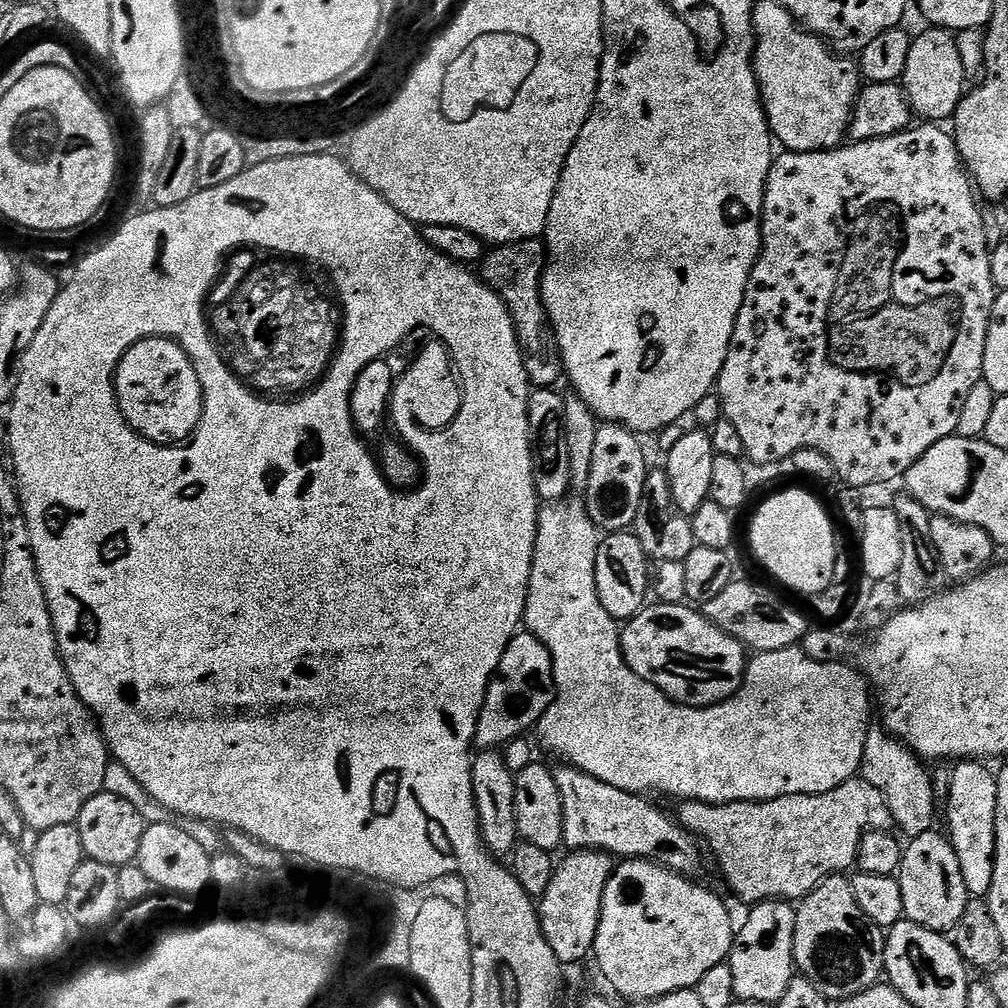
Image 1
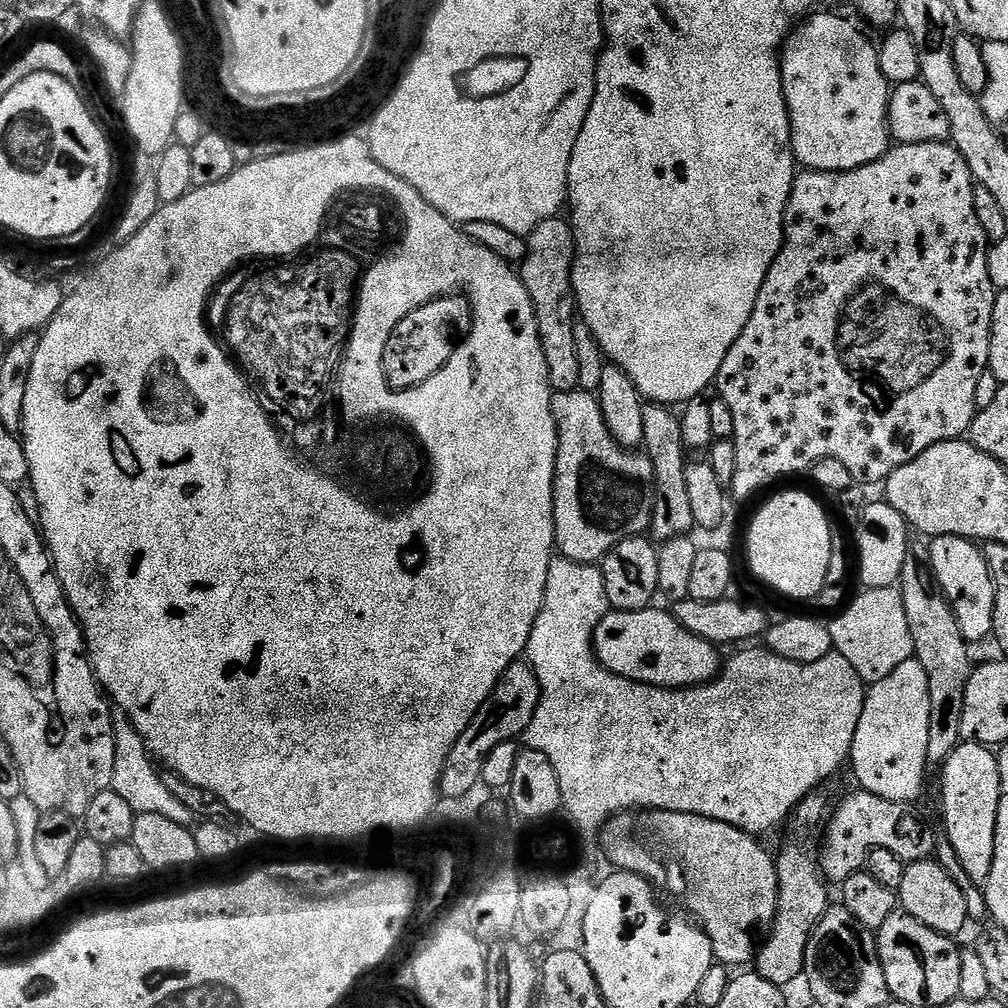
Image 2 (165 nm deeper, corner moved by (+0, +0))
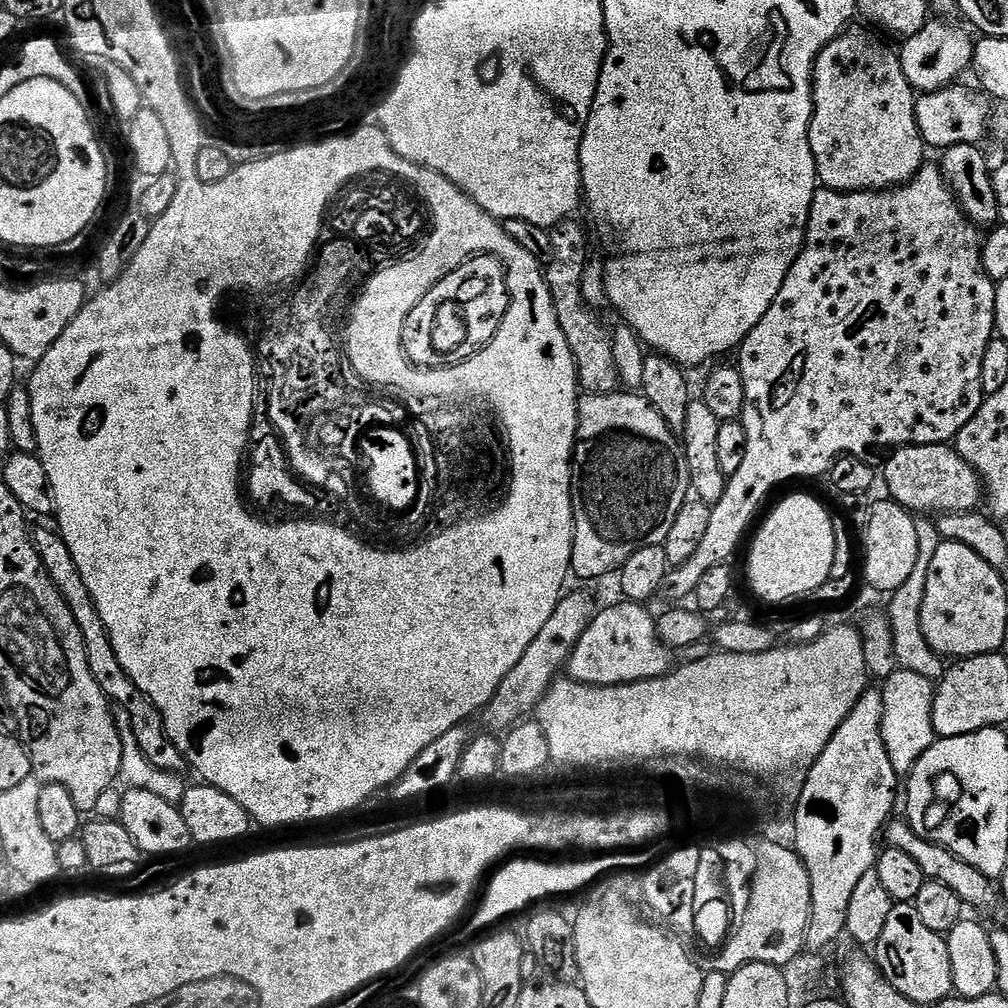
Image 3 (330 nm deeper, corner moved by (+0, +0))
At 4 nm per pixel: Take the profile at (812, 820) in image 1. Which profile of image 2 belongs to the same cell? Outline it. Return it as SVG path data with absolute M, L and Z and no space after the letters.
M855 791L837 808L835 805L827 817L826 827L823 829L824 845L818 851L818 863L825 881L833 885L836 883L836 886L843 885L846 878L867 865L869 854L879 848L898 854L898 858L902 858L906 866L929 859L935 853L938 836L920 821L920 816L911 803L887 801L877 794Z

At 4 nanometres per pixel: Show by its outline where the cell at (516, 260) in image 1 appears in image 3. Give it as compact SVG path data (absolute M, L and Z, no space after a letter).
M569 218L551 229L552 254L546 261L546 279L550 298L554 302L554 314L558 316L558 326L566 336L570 354L574 354L576 376L580 387L589 396L601 396L617 391L621 387L618 366L614 366L614 350L609 329L600 325L595 311L588 307L582 298L586 283L584 277L584 232L576 225L575 219Z

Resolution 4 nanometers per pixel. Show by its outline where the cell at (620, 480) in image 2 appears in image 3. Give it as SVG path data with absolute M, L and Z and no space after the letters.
M617 390L601 396L579 397L578 426L576 427L576 445L572 448L572 513L574 514L574 542L572 543L572 571L571 575L580 580L600 580L603 576L619 573L625 562L638 550L646 546L661 546L666 534L670 534L670 526L674 526L674 518L678 518L678 510L690 498L692 483L690 482L690 470L684 457L684 450L677 433L666 426L662 414L650 406L650 402L643 396L632 390Z

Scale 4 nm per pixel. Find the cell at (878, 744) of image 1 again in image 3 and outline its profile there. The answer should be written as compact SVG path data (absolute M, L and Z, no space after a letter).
M897 668L883 681L880 691L883 694L883 741L897 775L906 776L917 758L936 741L933 730L935 685L931 679L916 672Z

